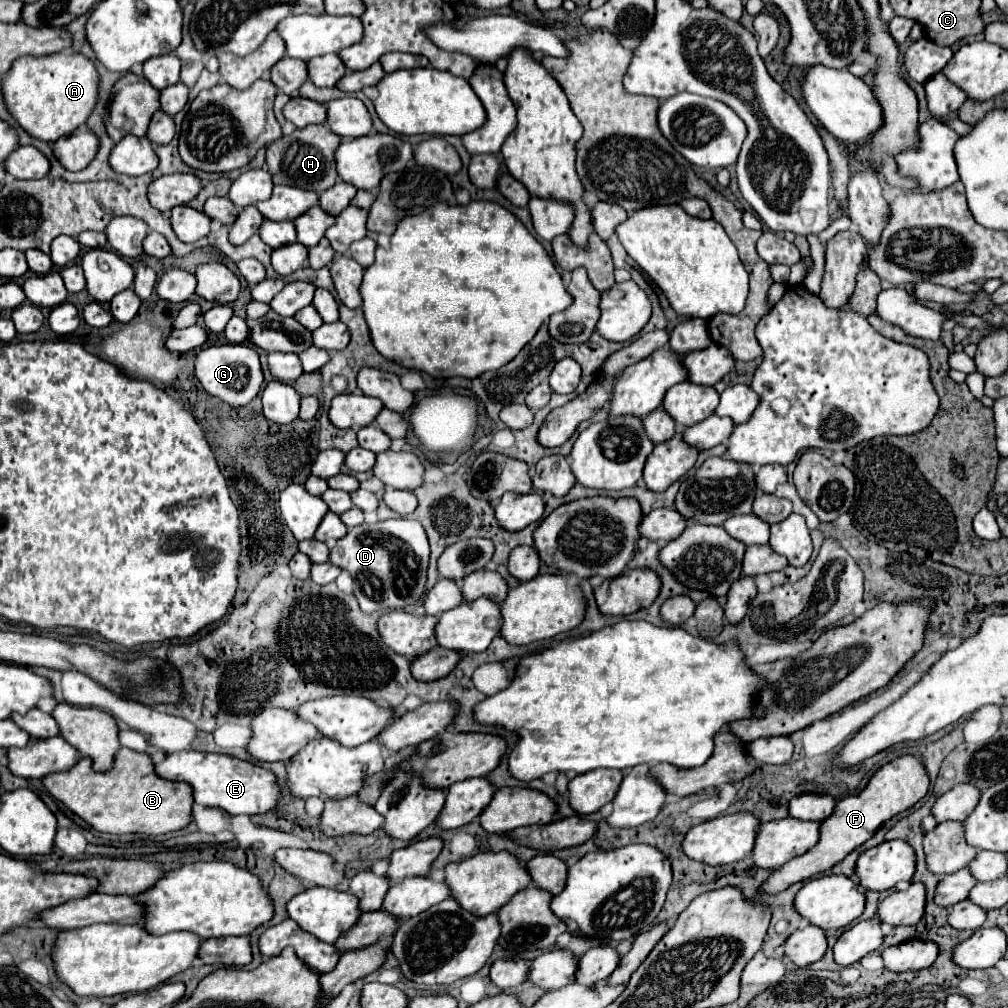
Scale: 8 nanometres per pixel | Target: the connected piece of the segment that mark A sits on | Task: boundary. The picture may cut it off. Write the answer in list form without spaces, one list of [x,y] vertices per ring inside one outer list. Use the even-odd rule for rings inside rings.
[[[56,53],[56,55],[46,55],[46,57],[18,57],[10,71],[2,79],[2,97],[8,113],[16,119],[16,123],[34,139],[54,143],[56,139],[70,135],[76,131],[80,125],[86,123],[90,111],[96,105],[96,95],[98,95],[98,73],[96,67],[90,59],[86,59],[80,53]]]

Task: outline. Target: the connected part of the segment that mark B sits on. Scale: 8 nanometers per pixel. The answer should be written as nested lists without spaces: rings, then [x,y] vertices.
[[[126,747],[114,755],[110,771],[96,773],[92,771],[92,761],[80,757],[72,769],[46,775],[42,783],[52,797],[62,801],[74,815],[82,817],[100,833],[162,835],[184,829],[192,821],[192,791],[188,791],[188,785],[156,777],[152,759],[146,753]]]

